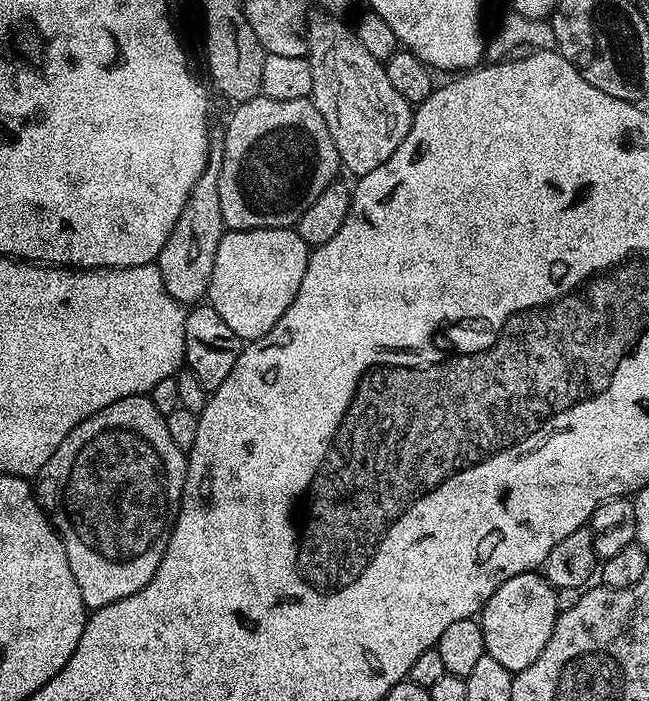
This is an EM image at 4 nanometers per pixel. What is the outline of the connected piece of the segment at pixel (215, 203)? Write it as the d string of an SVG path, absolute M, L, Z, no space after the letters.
M213 131L208 138L208 161L190 194L186 198L186 206L182 206L182 214L178 214L178 222L174 222L174 230L170 230L170 238L166 238L166 246L162 246L160 256L155 265L160 269L162 282L179 304L195 306L208 295L210 278L214 274L214 254L218 254L218 242L225 234L222 206L218 196L218 178L223 166L224 133Z

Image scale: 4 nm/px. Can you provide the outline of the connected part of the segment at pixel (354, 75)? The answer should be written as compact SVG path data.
M316 10L308 17L308 55L306 59L310 62L312 73L314 74L314 86L312 87L312 95L310 97L317 110L322 114L322 118L326 118L326 126L330 130L330 138L334 138L334 146L340 155L341 165L345 169L348 168L353 172L353 177L359 178L370 174L370 170L378 170L378 166L382 166L382 162L386 162L390 158L390 154L394 154L394 150L398 150L398 146L402 146L402 142L406 138L406 134L412 129L412 113L413 105L406 102L406 98L402 98L402 94L398 94L398 90L394 90L394 86L390 82L390 78L386 78L386 70L383 63L374 58L374 54L366 51L366 46L362 46L362 42L358 42L356 37L356 29L351 23L345 22L339 16L329 16L323 10Z

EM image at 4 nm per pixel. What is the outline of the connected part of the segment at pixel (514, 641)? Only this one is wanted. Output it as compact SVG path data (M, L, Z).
M539 571L518 574L510 582L502 582L478 613L485 653L514 674L526 670L550 642L557 615L556 589Z

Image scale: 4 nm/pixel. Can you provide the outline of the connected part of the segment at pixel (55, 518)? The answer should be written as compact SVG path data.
M148 396L122 398L74 426L74 430L62 438L62 446L50 454L50 462L42 466L35 481L34 491L40 507L60 533L74 582L78 582L82 602L89 610L130 598L130 594L142 590L142 586L154 578L162 562L164 548L168 545L166 534L172 531L172 522L180 510L188 469L188 457L174 446L164 418Z

